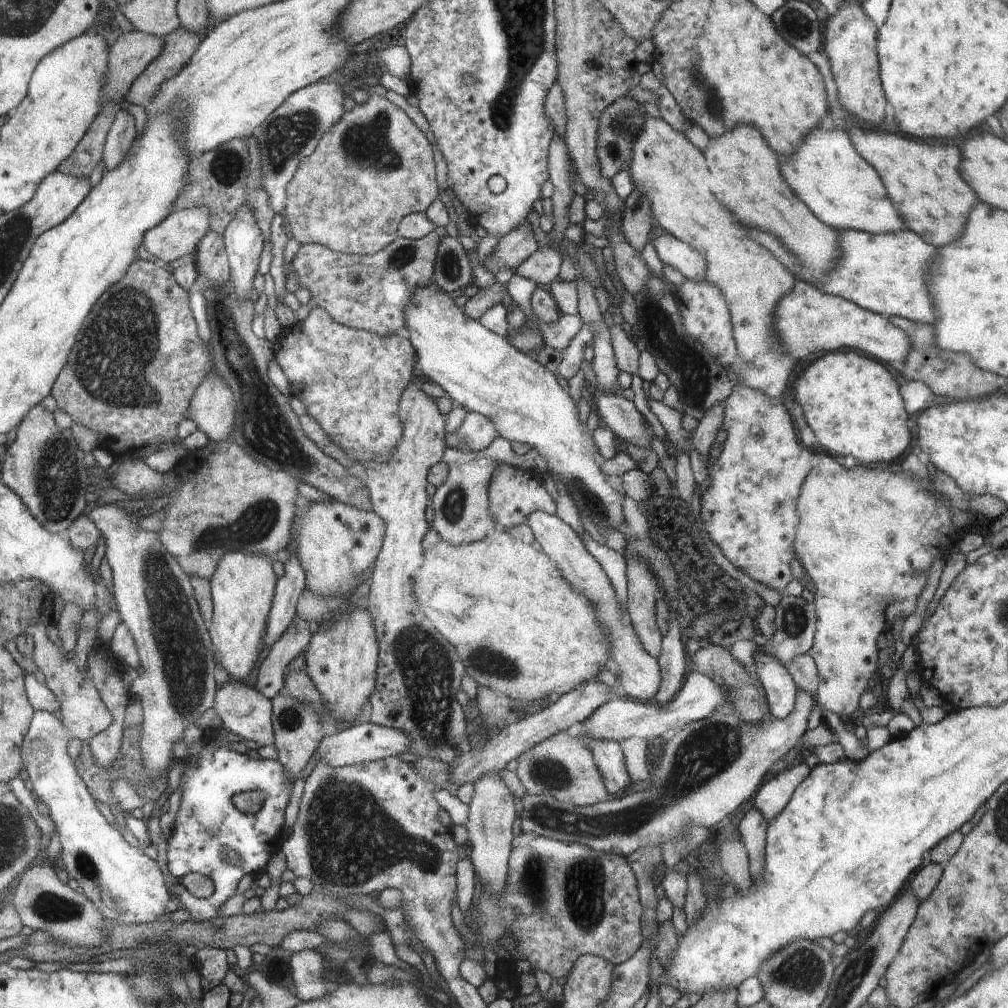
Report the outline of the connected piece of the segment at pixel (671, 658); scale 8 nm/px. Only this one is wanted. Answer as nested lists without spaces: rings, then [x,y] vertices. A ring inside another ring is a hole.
[[[669,604],[669,609],[671,610],[671,620],[669,621],[669,630],[668,633],[663,634],[662,643],[661,643],[661,654],[656,660],[661,666],[662,682],[658,693],[655,696],[655,702],[659,706],[664,704],[670,704],[674,702],[674,694],[682,690],[684,686],[684,678],[686,678],[686,666],[688,666],[689,655],[686,651],[685,637],[680,636],[679,623],[677,622],[674,611]]]

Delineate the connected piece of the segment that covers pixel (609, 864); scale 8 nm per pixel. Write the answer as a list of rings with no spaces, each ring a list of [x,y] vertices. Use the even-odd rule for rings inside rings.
[[[522,833],[520,836],[514,838],[511,856],[508,862],[509,868],[506,876],[506,885],[503,887],[503,890],[499,895],[495,895],[490,889],[480,889],[479,893],[476,894],[475,899],[472,900],[470,909],[464,916],[466,925],[470,928],[471,932],[475,934],[488,949],[498,956],[496,965],[499,969],[497,972],[499,977],[497,982],[499,986],[500,982],[504,980],[507,982],[507,989],[509,989],[509,991],[514,991],[516,994],[518,994],[520,988],[517,983],[519,974],[516,972],[516,966],[511,965],[516,961],[508,951],[503,948],[502,944],[500,944],[500,940],[506,938],[508,934],[512,934],[512,936],[515,937],[515,941],[518,943],[517,950],[522,953],[524,959],[530,963],[532,970],[548,974],[554,980],[560,979],[563,976],[568,977],[581,956],[593,955],[597,958],[602,958],[612,966],[622,965],[625,961],[629,961],[630,958],[633,958],[634,954],[639,952],[642,947],[642,938],[644,937],[641,935],[641,916],[643,911],[641,910],[641,904],[639,902],[639,893],[637,890],[638,882],[634,872],[632,872],[633,868],[626,857],[613,853],[594,851],[585,845],[568,843],[566,841],[558,841],[556,850],[576,850],[576,852],[566,852],[566,858],[562,858],[562,860],[558,860],[558,858],[544,858],[544,854],[538,852],[538,850],[542,850],[542,846],[540,846],[540,835],[536,836],[536,834]]]

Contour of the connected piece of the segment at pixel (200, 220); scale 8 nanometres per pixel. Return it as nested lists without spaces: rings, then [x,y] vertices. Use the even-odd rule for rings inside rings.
[[[207,207],[183,209],[174,212],[162,225],[150,230],[145,237],[145,247],[164,265],[199,251],[201,243],[210,234],[210,210]]]

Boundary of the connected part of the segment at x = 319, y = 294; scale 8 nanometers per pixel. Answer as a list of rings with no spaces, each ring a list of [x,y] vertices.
[[[445,228],[434,230],[428,237],[416,241],[398,237],[393,244],[372,255],[340,253],[332,251],[326,246],[307,243],[301,245],[300,250],[296,252],[296,256],[291,262],[292,270],[298,275],[300,288],[308,290],[315,306],[324,310],[337,324],[364,330],[379,338],[387,338],[392,335],[392,332],[407,326],[405,314],[407,305],[411,304],[418,288],[430,284],[432,272],[435,272],[434,256],[437,256],[437,247],[444,234],[446,234]]]

